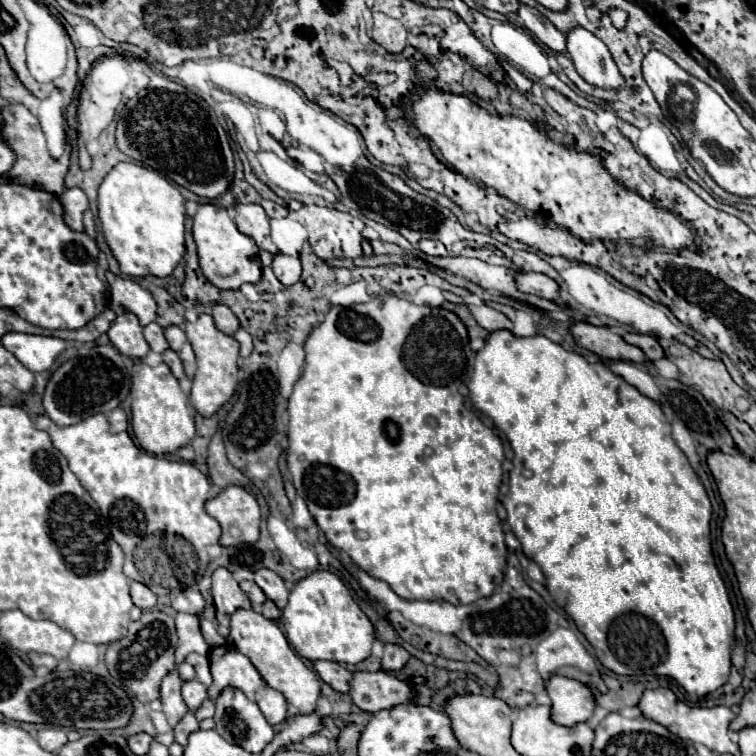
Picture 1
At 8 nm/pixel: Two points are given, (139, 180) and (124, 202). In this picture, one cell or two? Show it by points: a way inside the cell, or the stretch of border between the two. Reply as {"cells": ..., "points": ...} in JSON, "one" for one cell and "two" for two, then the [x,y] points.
{"cells":"one","points":[[131,191]]}

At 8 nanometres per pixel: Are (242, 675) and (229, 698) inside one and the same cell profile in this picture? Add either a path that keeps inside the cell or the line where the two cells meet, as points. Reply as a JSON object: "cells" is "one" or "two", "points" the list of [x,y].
{"cells":"two","points":[[215,701],[226,687],[239,689],[244,692],[244,695],[249,700],[252,700],[252,703],[258,705],[268,723],[274,727]]}

